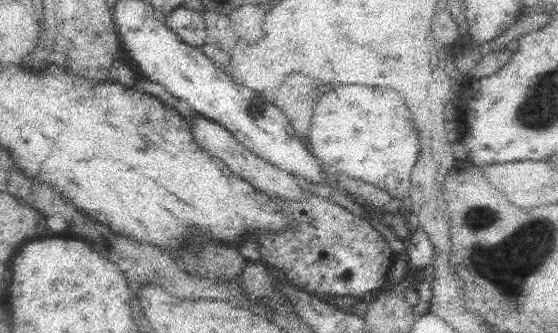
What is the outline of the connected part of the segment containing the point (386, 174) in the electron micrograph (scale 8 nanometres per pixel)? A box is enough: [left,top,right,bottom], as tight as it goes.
[309,85,419,205]

